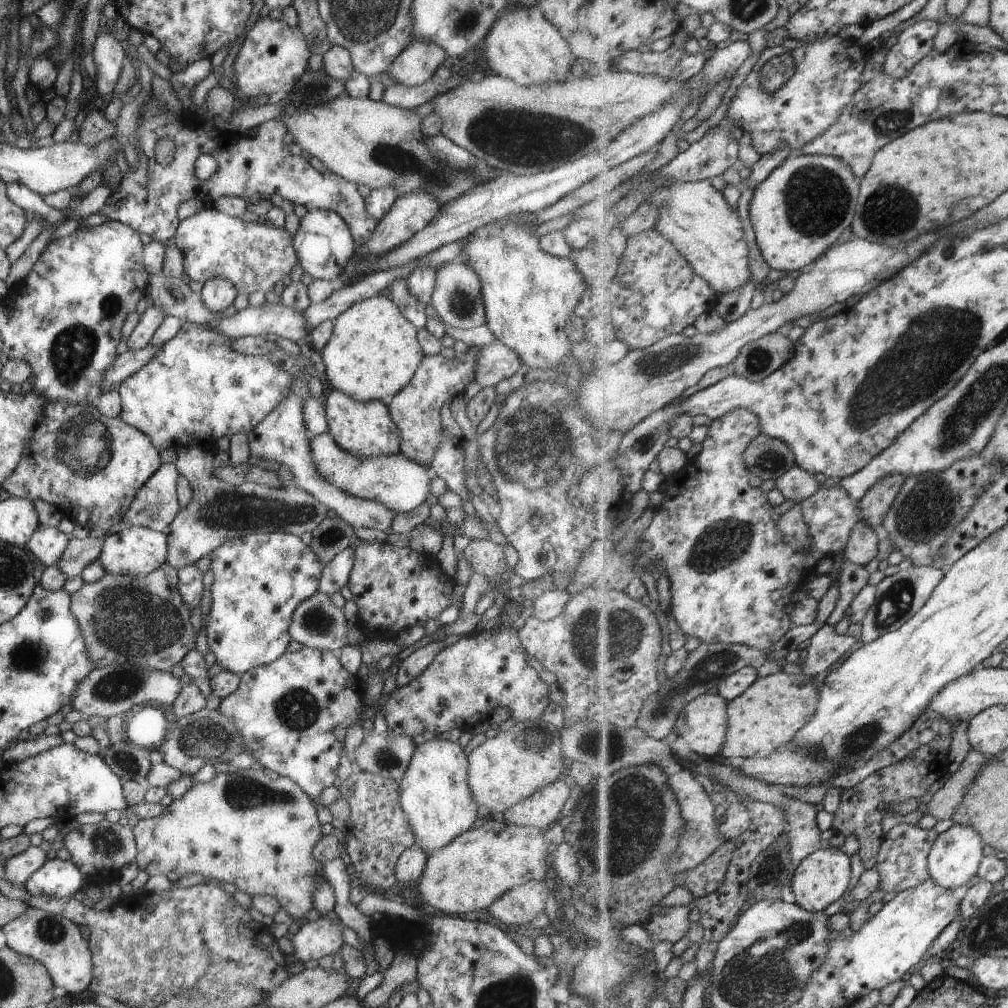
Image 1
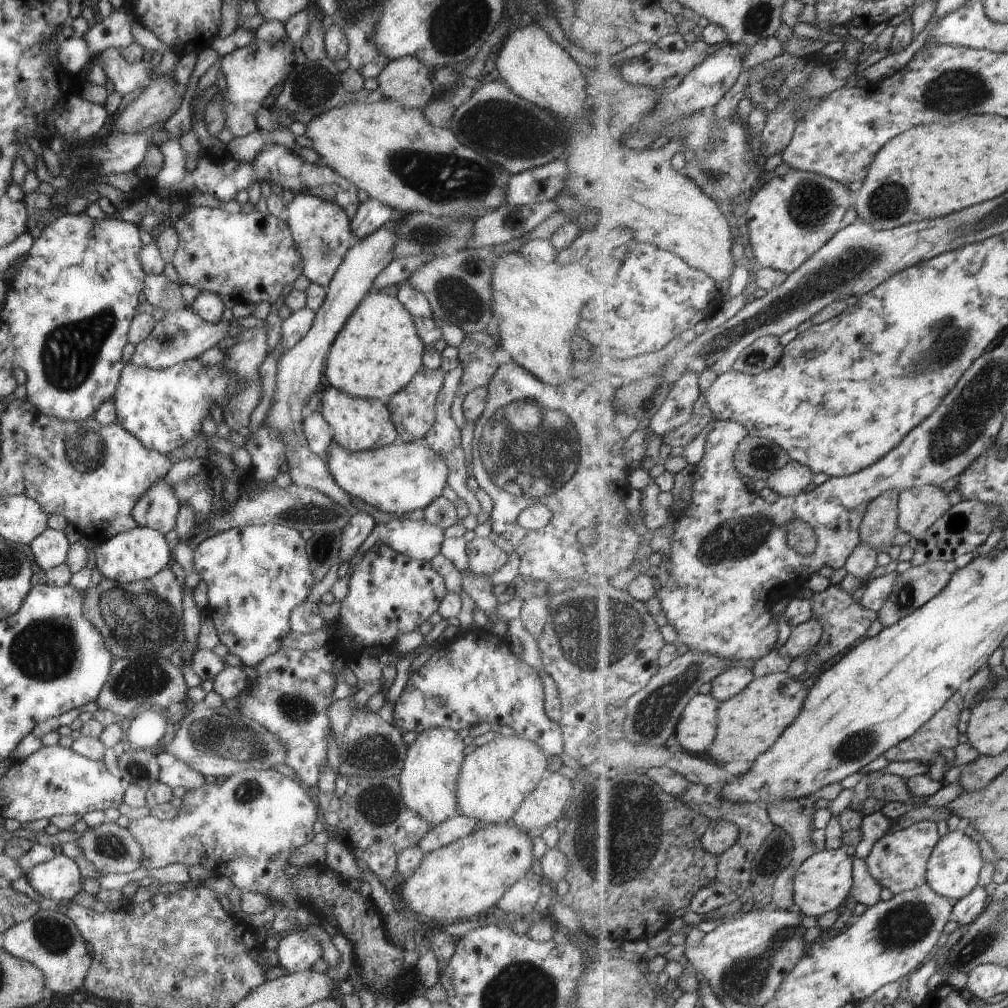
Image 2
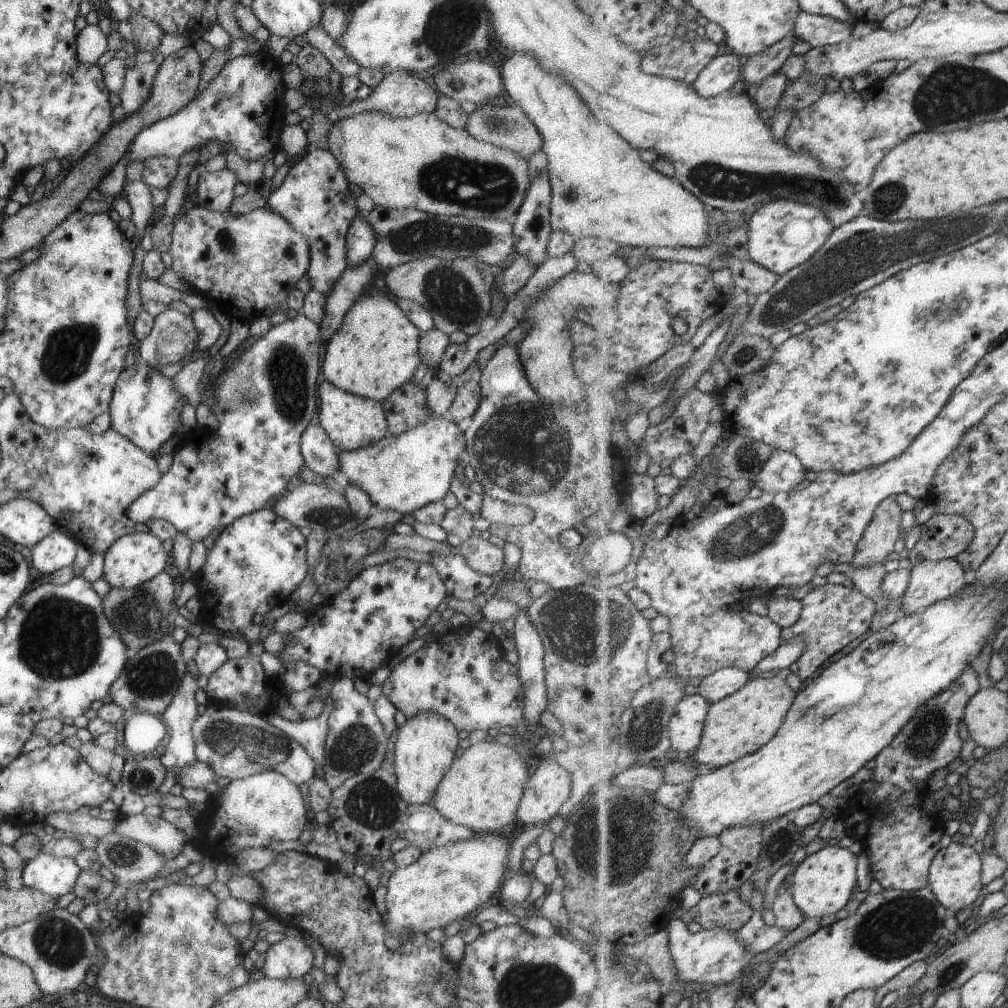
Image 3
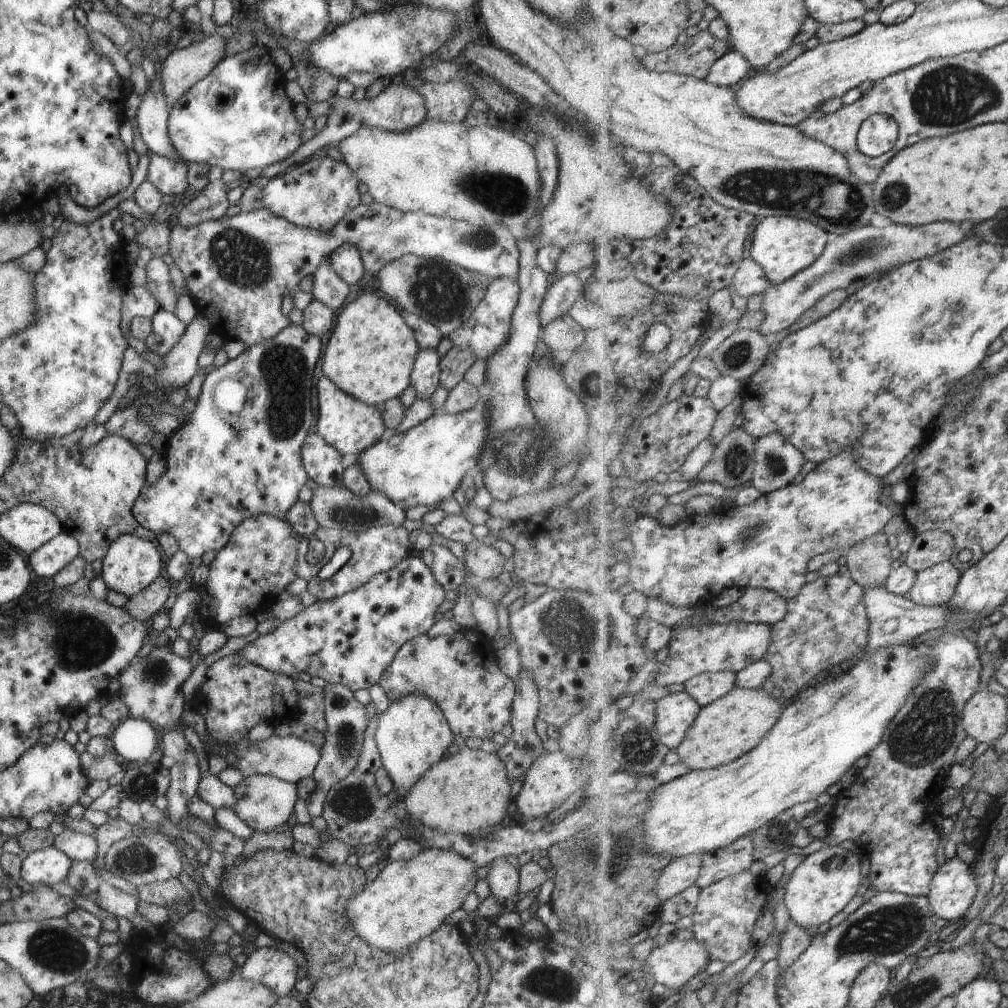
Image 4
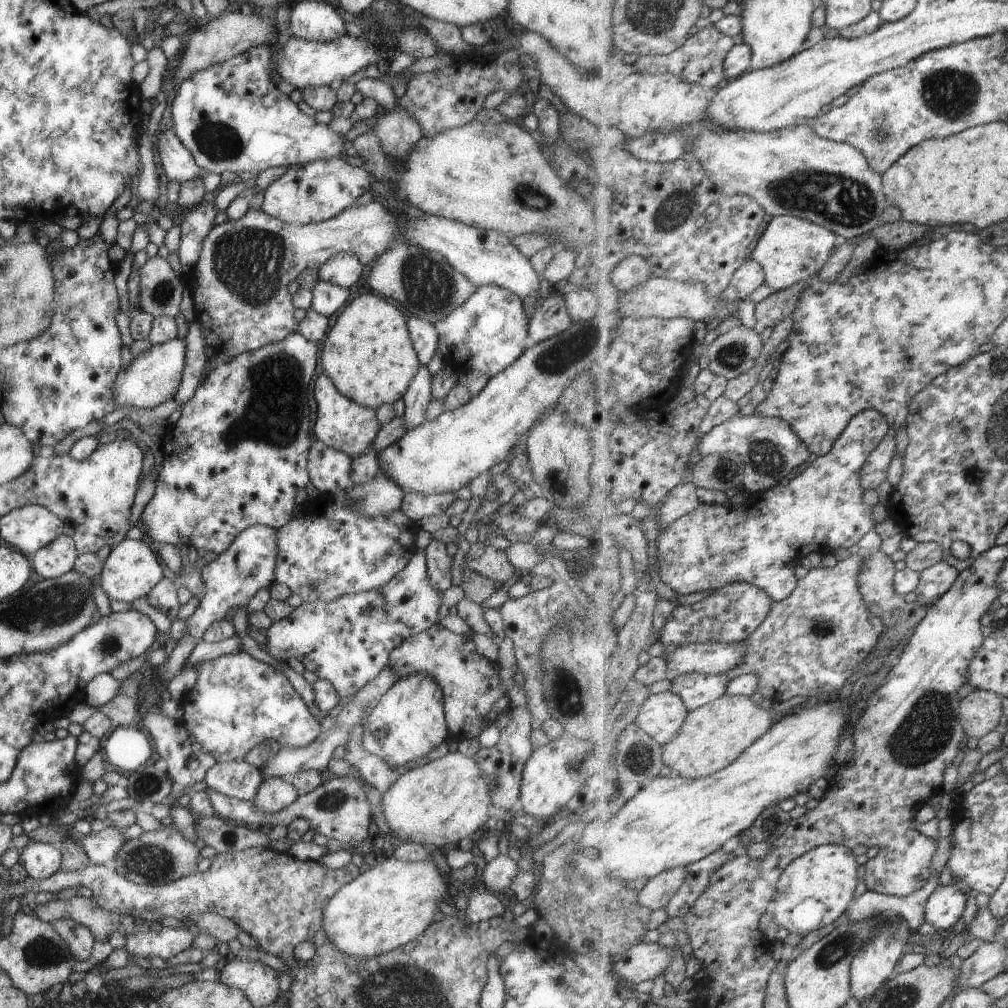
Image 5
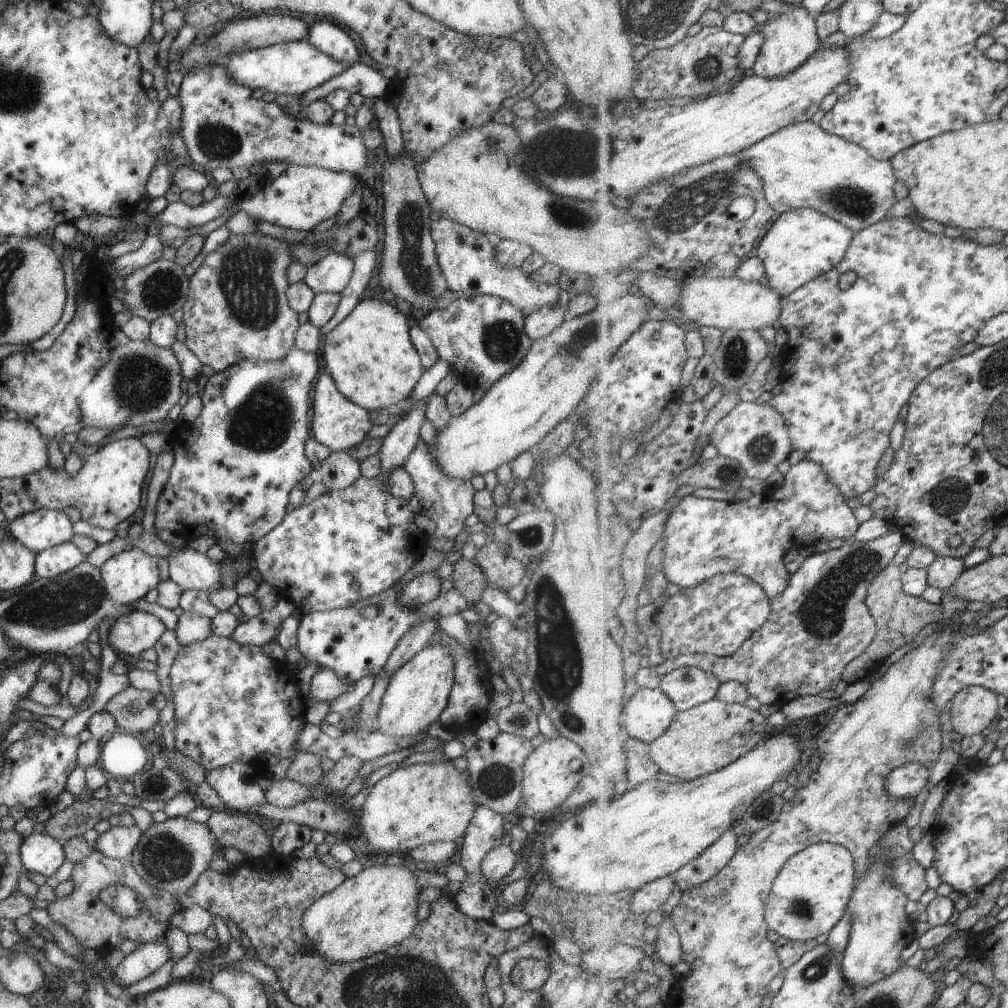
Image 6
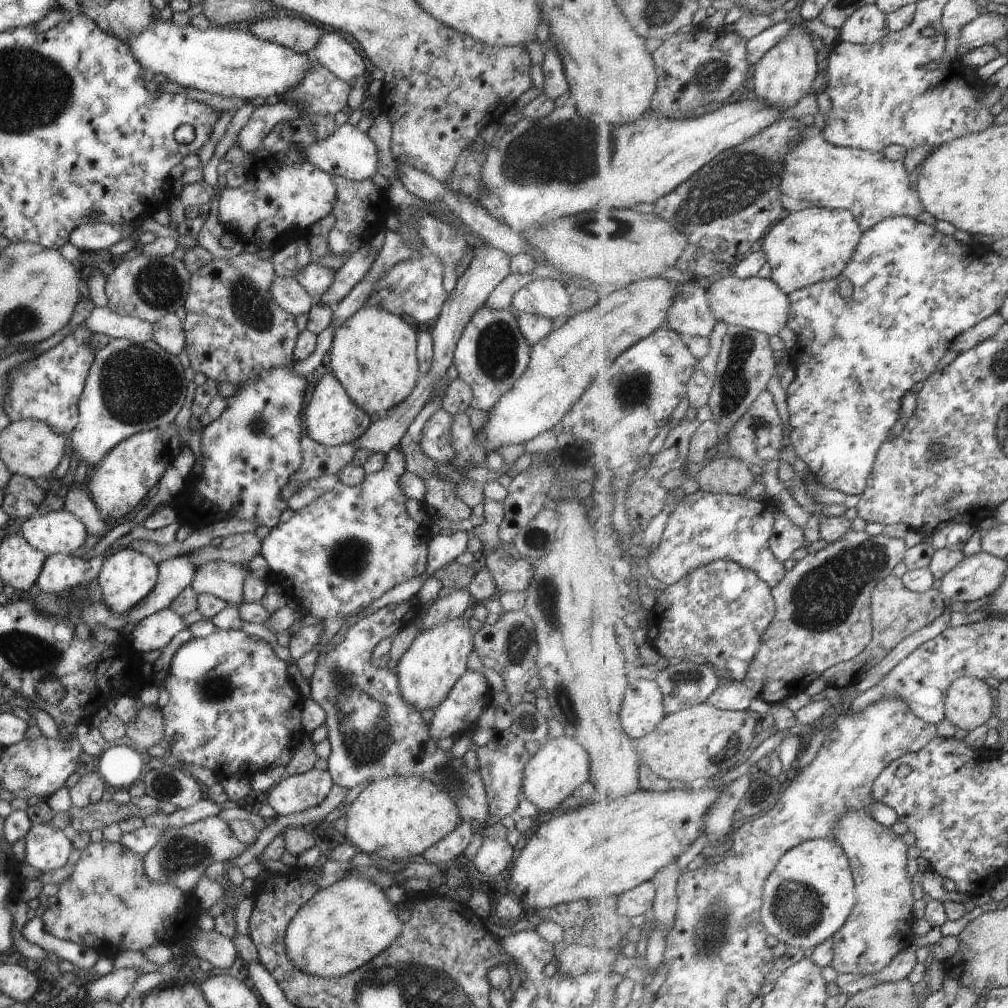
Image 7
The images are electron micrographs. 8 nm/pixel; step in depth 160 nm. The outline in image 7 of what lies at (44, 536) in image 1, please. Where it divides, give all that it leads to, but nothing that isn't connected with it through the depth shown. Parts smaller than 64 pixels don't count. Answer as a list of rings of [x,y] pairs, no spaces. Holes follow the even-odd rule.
[[[70,554],[47,555],[33,589],[57,594],[79,585],[85,586],[98,575],[103,561],[102,554],[88,560]]]

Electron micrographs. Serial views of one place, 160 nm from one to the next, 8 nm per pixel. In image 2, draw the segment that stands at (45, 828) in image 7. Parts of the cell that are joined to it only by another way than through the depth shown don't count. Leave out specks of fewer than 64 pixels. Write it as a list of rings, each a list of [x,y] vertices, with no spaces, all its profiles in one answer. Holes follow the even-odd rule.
[[[62,854],[36,864],[26,872],[25,878],[39,896],[56,901],[73,898],[83,880],[75,861]]]

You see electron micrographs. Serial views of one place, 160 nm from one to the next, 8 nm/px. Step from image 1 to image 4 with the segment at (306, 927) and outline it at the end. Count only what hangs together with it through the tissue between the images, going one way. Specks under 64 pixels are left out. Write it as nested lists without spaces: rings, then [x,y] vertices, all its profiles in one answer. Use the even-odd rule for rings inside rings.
[[[261,947],[242,963],[240,978],[257,981],[278,997],[289,994],[296,983],[297,964],[289,955],[273,947]]]

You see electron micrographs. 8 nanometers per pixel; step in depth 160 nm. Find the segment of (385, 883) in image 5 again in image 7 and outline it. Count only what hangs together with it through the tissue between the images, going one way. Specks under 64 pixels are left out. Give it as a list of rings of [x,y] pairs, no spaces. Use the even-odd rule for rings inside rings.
[[[345,874],[324,889],[319,889],[289,921],[284,934],[284,947],[290,963],[299,971],[320,977],[338,977],[360,967],[376,954],[384,951],[401,932],[404,923],[399,919],[398,904],[391,903],[385,896],[384,888],[364,875]]]

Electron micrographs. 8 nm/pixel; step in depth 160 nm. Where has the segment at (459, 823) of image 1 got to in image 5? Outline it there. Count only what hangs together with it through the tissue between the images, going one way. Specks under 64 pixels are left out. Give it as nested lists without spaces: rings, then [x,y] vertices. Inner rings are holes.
[[[419,672],[395,681],[373,704],[362,722],[362,749],[370,756],[381,758],[387,766],[403,766],[450,739],[444,721],[440,686]]]

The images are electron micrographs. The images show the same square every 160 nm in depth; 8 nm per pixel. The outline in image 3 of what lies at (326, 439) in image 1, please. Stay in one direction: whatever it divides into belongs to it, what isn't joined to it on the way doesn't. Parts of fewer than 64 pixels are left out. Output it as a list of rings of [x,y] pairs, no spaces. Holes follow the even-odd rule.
[[[444,416],[429,418],[423,424],[401,434],[386,434],[381,440],[369,446],[352,451],[338,451],[338,470],[345,474],[349,483],[364,490],[373,505],[383,510],[391,508],[393,512],[409,514],[430,502],[441,501],[447,494],[455,462],[461,456],[463,448],[464,435],[457,428],[457,423]]]

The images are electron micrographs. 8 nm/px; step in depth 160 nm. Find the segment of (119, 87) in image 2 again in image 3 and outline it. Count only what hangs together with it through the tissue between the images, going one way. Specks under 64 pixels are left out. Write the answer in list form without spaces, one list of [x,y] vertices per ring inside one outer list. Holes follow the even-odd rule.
[[[154,61],[126,67],[123,84],[118,92],[125,115],[132,115],[149,96],[158,65]]]

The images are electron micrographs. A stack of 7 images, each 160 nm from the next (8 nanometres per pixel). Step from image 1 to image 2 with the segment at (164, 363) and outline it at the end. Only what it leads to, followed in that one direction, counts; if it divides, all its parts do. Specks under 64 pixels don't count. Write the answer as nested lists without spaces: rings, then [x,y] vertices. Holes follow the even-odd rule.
[[[197,357],[160,369],[126,362],[111,398],[116,410],[113,423],[130,432],[145,448],[165,455],[201,432],[201,420],[209,414],[211,404],[221,407],[228,397],[243,393],[239,384],[235,375],[222,369],[221,362],[204,366]]]

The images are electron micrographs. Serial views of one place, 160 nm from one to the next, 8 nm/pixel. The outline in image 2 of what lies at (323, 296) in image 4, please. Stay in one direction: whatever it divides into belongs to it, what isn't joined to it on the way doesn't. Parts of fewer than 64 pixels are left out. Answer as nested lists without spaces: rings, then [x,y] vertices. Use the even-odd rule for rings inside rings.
[[[309,192],[293,194],[295,198],[285,203],[285,221],[300,254],[301,274],[311,283],[326,287],[354,241],[350,218],[334,202],[314,197]]]

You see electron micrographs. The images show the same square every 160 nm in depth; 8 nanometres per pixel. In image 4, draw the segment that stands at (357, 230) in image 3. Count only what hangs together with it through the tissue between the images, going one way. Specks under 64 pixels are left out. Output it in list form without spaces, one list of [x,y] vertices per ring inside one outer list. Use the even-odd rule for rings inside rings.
[[[343,243],[328,254],[330,267],[339,278],[348,285],[355,284],[363,276],[361,257],[357,247]]]

